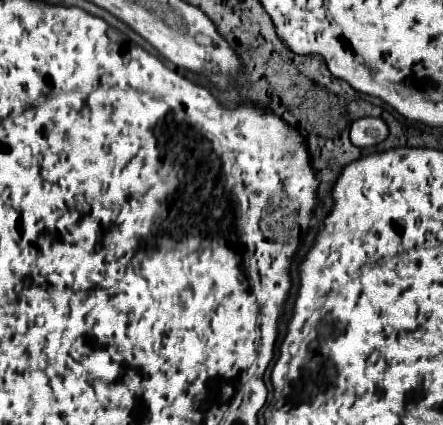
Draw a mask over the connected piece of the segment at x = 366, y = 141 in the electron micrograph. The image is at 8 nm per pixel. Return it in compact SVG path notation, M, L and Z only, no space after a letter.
M360 118L350 128L350 140L358 148L370 148L384 142L388 136L388 126L382 118Z

